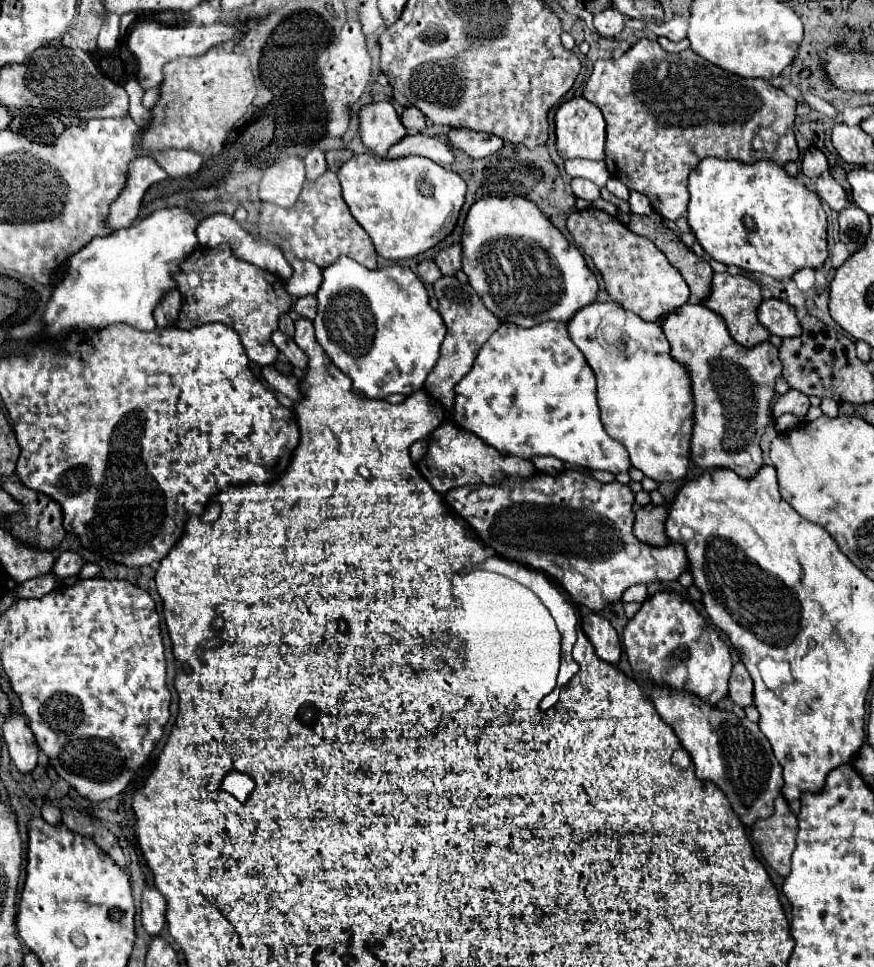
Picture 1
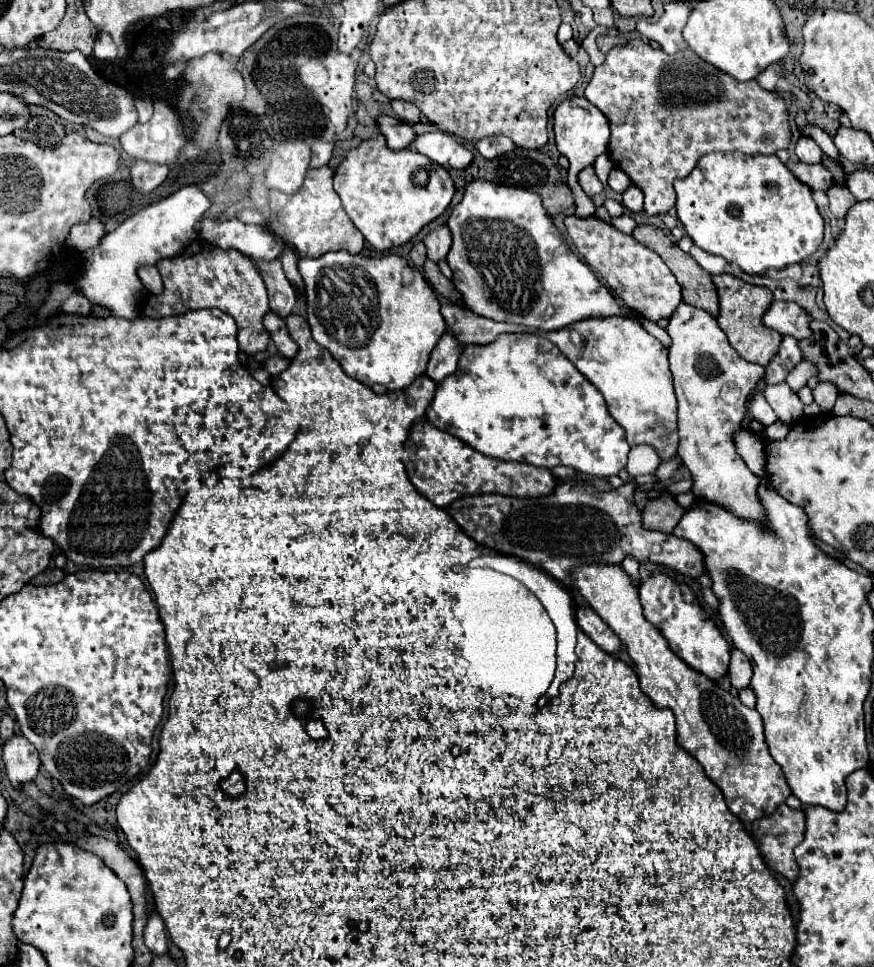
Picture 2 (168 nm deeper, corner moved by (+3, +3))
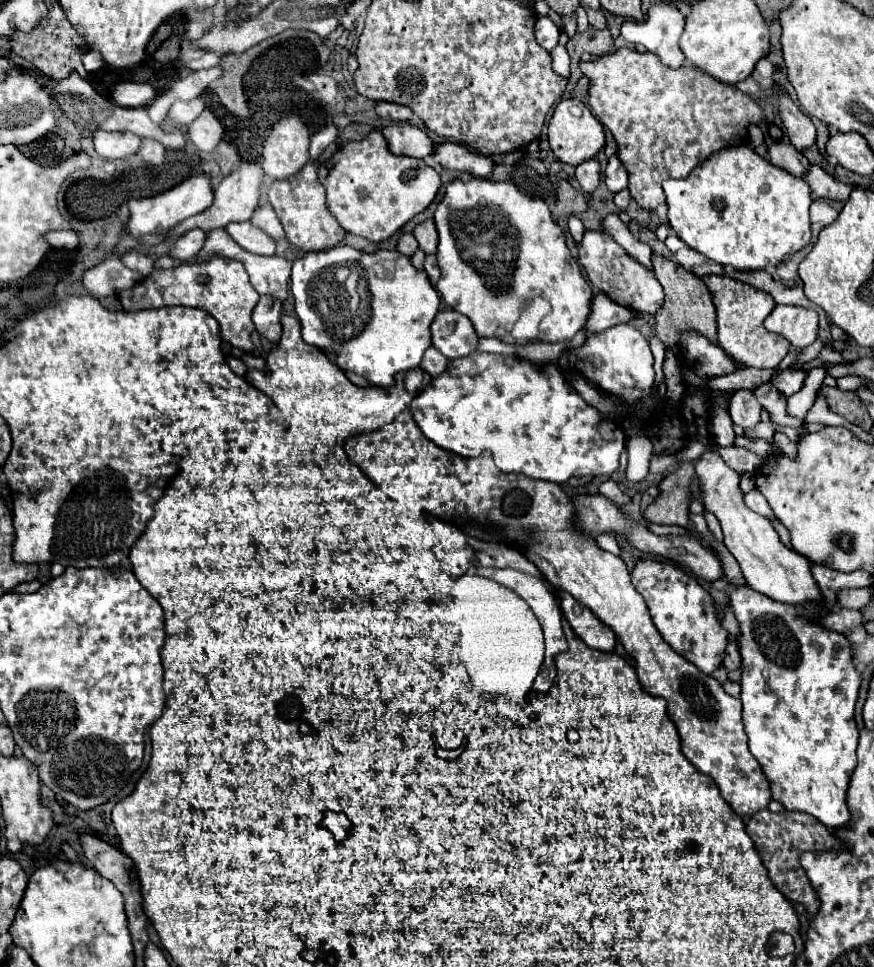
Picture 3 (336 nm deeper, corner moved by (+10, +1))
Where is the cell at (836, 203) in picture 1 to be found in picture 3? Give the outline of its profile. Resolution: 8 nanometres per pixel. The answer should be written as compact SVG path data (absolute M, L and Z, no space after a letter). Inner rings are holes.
M774 144L768 148L768 158L774 166L790 172L792 176L804 178L810 170L810 162L804 158L802 152L792 150L790 144Z

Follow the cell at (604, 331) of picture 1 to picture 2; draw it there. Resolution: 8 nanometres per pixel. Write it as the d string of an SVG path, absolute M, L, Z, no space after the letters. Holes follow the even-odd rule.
M623 316L583 320L557 332L545 332L545 336L561 348L591 384L597 386L607 402L609 414L621 428L625 428L631 446L651 444L663 460L677 454L677 398L667 348L657 338L653 338L639 322ZM569 332L579 332L583 348L577 348L571 342Z

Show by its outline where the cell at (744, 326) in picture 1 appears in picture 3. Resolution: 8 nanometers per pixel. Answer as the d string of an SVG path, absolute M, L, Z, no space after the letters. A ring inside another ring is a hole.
M704 276L702 278L712 294L716 316L718 316L718 344L726 350L728 356L732 356L742 366L752 368L776 368L780 360L790 352L790 342L786 338L768 332L762 322L764 318L774 310L776 302L774 298L758 290L754 286L748 286L744 282L732 280L728 276Z

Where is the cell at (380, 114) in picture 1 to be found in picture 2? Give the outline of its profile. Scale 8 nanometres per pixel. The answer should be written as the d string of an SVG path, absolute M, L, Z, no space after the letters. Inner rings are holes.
M379 116L379 118L377 118L377 124L379 124L379 132L387 138L387 146L389 146L391 150L409 148L411 142L417 138L413 126L401 122L399 118Z

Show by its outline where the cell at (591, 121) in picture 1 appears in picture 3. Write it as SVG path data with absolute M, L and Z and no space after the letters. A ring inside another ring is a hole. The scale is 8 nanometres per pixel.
M570 98L570 100L558 102L558 106L554 108L554 114L548 124L548 142L560 162L578 166L598 156L598 152L606 146L606 134L604 134L604 126L588 110L588 106L576 98Z

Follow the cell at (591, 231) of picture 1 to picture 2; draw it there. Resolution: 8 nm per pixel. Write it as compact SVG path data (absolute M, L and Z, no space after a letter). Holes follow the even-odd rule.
M567 216L565 226L579 254L607 282L607 286L613 288L613 292L625 302L625 306L639 312L647 320L659 322L661 318L669 318L675 312L677 304L681 304L681 288L671 270L653 250L645 248L633 236L615 230L611 224L595 216Z

